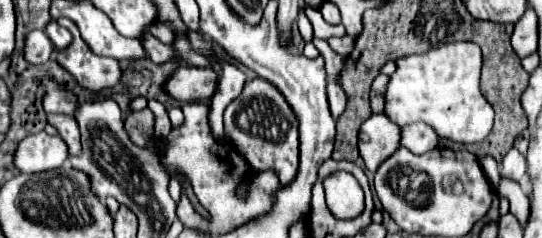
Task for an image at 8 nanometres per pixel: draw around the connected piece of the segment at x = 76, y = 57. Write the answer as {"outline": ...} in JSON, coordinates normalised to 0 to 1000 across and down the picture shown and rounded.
{"outline":[[[111,71],[107,97],[114,113],[122,113],[137,155],[129,206],[107,214],[107,239],[103,239],[107,273],[114,273],[144,340],[148,366],[166,374],[173,391],[207,374],[210,357],[218,357],[221,324],[225,324],[225,290],[221,290],[221,273],[214,273],[214,248],[196,248],[196,239],[173,231],[151,172],[144,113],[129,80]]]}

